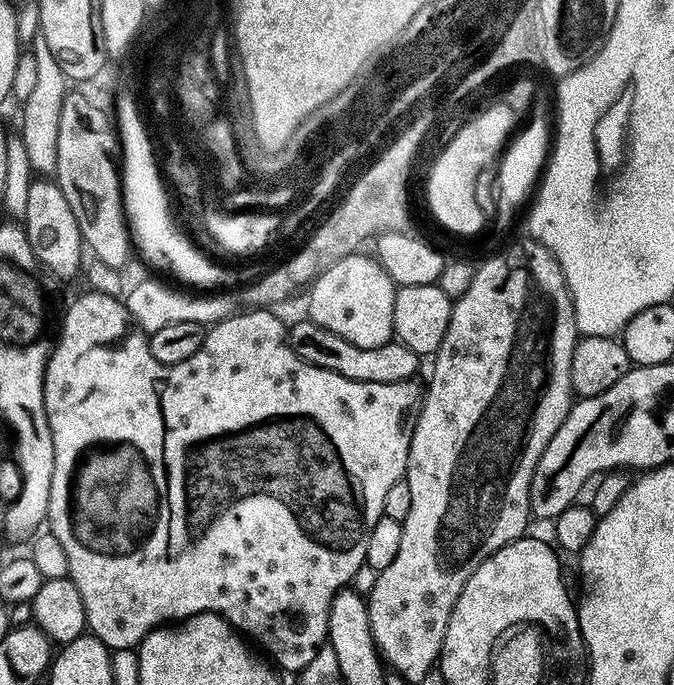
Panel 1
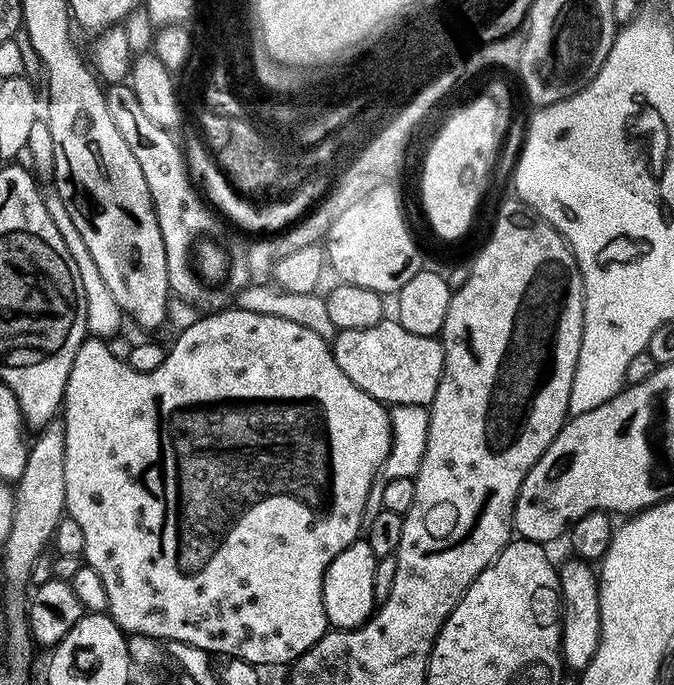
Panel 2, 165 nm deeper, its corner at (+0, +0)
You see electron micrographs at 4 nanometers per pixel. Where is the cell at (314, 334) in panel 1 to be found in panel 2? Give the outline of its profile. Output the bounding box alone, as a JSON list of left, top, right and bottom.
[331,318,444,405]

